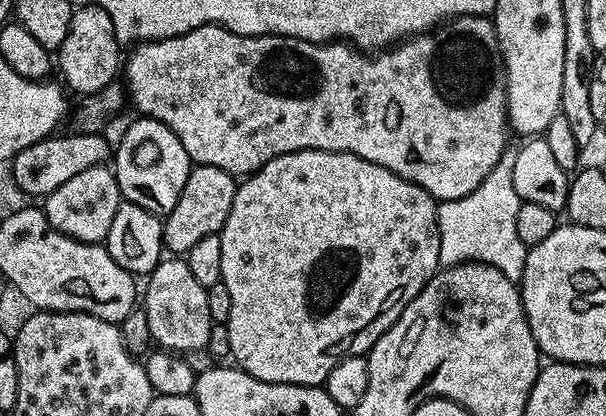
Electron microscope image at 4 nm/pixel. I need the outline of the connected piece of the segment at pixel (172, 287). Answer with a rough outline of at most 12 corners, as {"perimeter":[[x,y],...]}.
{"perimeter":[[187,261],[147,275],[142,309],[153,343],[203,351],[214,323]]}

